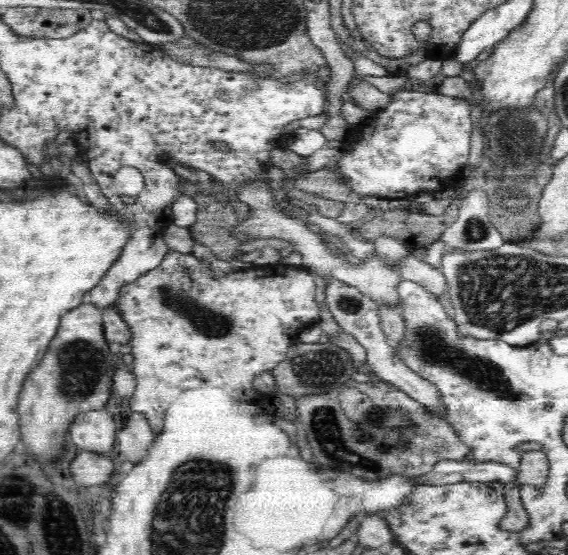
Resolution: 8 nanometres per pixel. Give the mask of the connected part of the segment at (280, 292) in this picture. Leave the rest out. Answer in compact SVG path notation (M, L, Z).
M168 249L160 266L145 272L142 276L134 280L134 282L124 285L124 288L120 290L119 299L115 302L117 310L119 310L121 317L128 325L133 336L130 343L132 345L131 353L134 357L134 361L130 369L135 376L137 384L134 394L129 398L130 409L132 409L132 411L142 412L142 414L148 418L152 430L154 430L156 434L160 434L160 430L164 428L164 418L166 418L168 406L170 406L172 402L176 402L184 392L194 390L194 388L198 388L198 386L204 386L206 382L208 382L208 384L212 382L214 388L222 388L222 390L224 390L230 398L234 398L234 400L252 402L252 404L262 406L262 409L268 409L268 412L274 415L274 420L276 420L274 423L278 424L278 427L284 430L284 433L296 434L296 425L292 424L292 421L275 417L276 412L271 408L270 403L268 403L270 396L264 396L264 398L260 398L260 400L256 398L258 392L252 388L252 380L254 376L258 376L258 374L264 371L271 371L272 368L278 366L278 363L283 362L286 358L288 349L298 341L300 332L310 325L317 324L317 321L320 320L320 305L316 302L316 292L317 286L315 285L314 273L310 272L307 268L295 268L294 270L289 270L287 273L280 275L260 276L260 274L241 270L235 273L214 277L214 275L212 275L212 265L210 265L208 261L202 261L202 259L193 256L192 253L180 254L180 252L176 252L176 250Z

